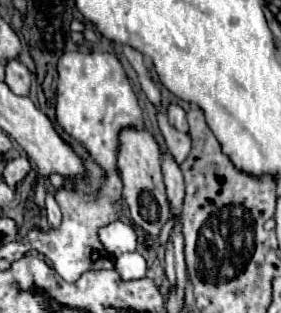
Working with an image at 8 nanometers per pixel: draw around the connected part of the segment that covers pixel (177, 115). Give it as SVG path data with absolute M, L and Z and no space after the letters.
M172 104L170 108L168 108L168 118L170 118L170 122L172 122L172 126L176 128L176 130L180 130L180 132L184 132L184 134L188 134L188 124L186 124L186 112L178 106L178 104Z

